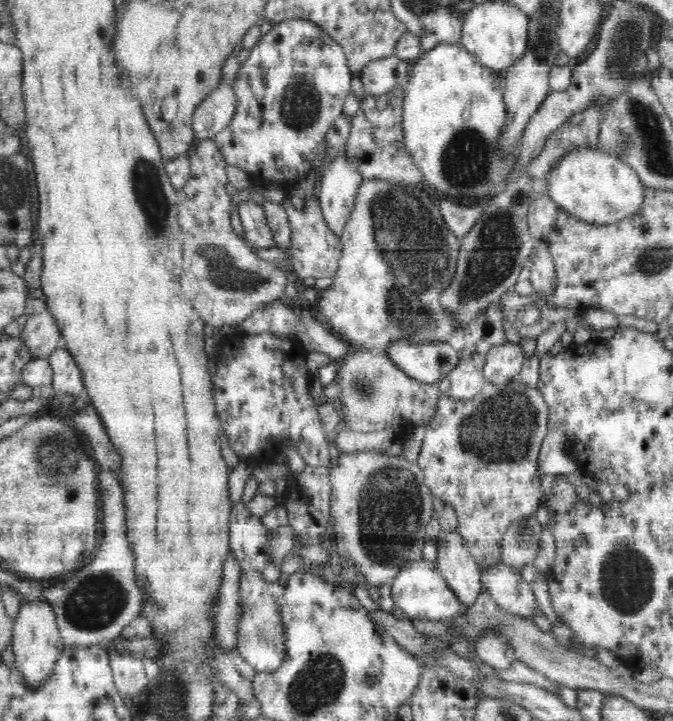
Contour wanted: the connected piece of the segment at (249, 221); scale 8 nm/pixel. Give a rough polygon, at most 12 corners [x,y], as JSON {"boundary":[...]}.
{"boundary":[[239,202],[235,221],[251,247],[275,246],[262,205]]}

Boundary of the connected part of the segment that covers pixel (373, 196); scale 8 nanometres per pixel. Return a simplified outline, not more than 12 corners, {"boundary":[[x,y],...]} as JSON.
{"boundary":[[364,179],[314,303],[360,350],[446,341],[461,242],[422,184]]}

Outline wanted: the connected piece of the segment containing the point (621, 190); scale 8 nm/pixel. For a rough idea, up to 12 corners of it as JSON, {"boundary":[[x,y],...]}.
{"boundary":[[570,150],[548,174],[559,210],[595,225],[642,208],[620,157]]}

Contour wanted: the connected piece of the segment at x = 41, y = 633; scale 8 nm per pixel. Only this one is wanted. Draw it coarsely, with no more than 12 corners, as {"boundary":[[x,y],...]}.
{"boundary":[[22,597],[11,644],[16,671],[36,688],[65,647],[47,602]]}

